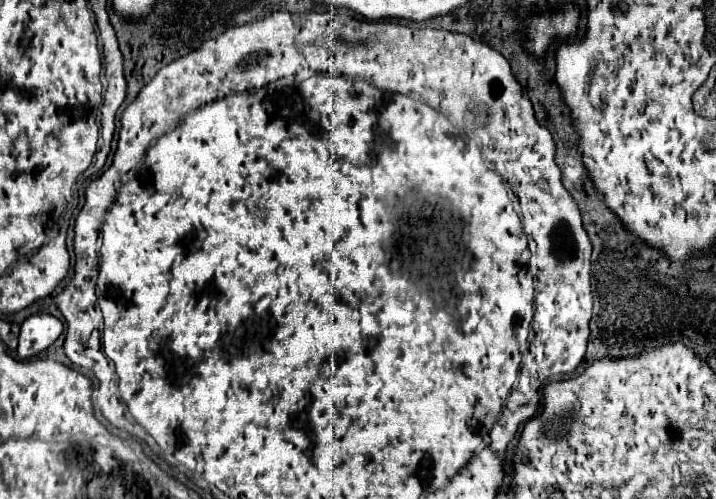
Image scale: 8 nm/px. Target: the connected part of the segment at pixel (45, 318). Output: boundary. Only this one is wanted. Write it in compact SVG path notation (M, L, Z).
M33 314L21 324L19 334L19 346L17 354L19 358L31 358L43 350L47 350L61 334L63 324L51 314Z

